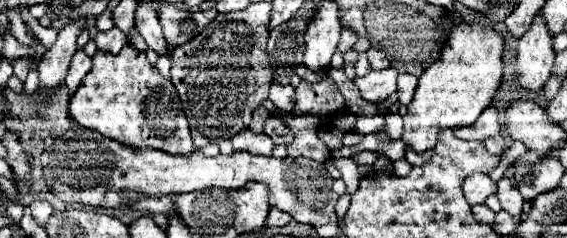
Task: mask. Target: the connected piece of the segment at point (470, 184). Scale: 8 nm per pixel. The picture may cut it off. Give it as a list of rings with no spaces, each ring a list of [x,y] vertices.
[[[472,174],[464,180],[462,192],[468,204],[484,204],[484,200],[496,192],[496,184],[490,180],[488,174]]]

